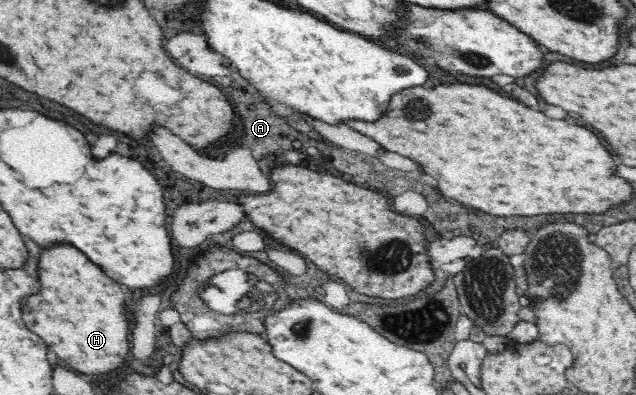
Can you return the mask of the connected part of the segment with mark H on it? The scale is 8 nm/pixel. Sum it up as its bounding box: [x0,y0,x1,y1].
[21,245,133,375]

